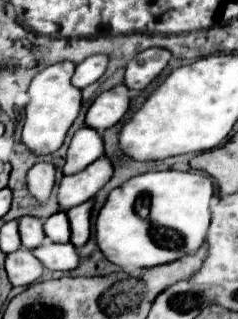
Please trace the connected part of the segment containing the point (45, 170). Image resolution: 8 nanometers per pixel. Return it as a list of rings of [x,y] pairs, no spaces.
[[[41,162],[41,164],[35,164],[27,172],[27,188],[39,202],[45,202],[49,198],[53,184],[55,184],[55,166],[53,164]]]

